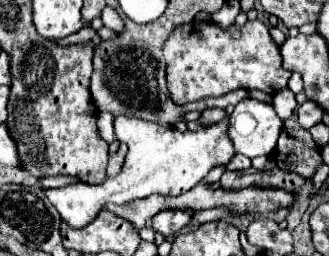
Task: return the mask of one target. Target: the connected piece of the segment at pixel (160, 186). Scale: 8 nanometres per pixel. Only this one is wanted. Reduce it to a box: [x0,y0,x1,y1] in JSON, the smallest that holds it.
[46,117,234,227]

